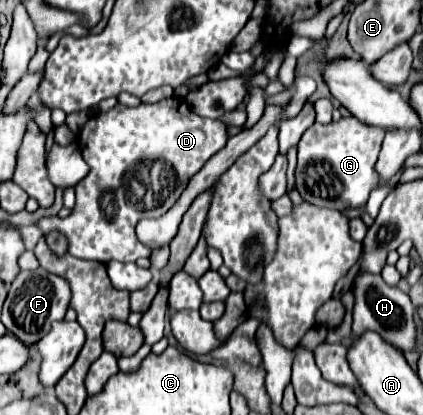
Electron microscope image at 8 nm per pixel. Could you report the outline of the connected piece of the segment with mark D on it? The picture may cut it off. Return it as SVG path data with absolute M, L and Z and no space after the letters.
M167 98L157 104L139 104L135 108L117 104L109 112L101 112L85 122L85 126L77 134L77 144L81 148L83 160L89 166L89 174L75 187L76 203L73 214L69 218L59 218L59 222L35 222L43 234L57 230L67 238L69 254L81 260L97 260L97 262L135 262L139 258L147 258L151 250L145 250L135 236L135 226L143 218L159 218L165 214L173 202L181 196L189 178L197 174L203 164L217 154L227 142L225 124L211 118L201 118L183 98Z

